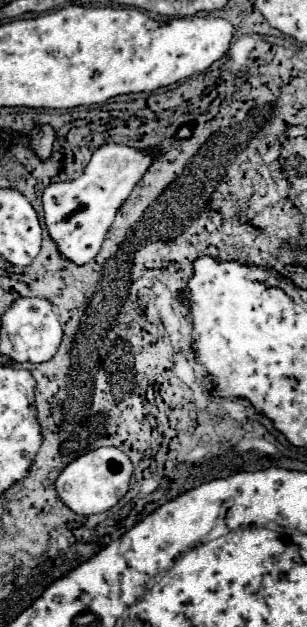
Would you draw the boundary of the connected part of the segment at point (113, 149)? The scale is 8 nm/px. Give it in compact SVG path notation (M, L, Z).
M104 144L92 154L90 164L80 178L72 182L50 184L44 190L42 206L46 226L50 230L50 236L56 240L62 256L72 260L74 264L86 264L98 254L118 208L144 176L150 162L150 152L136 152L134 148L120 144Z

